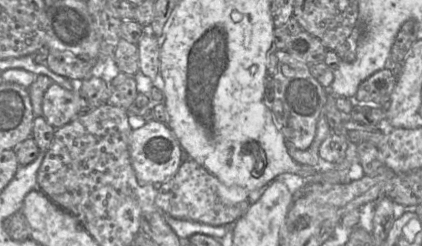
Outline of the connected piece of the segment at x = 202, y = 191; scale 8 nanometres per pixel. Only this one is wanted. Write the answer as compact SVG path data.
M187 158L177 173L165 183L157 186L157 207L177 219L195 221L212 226L233 224L247 209L247 201L231 202L232 193L219 179L193 159Z

